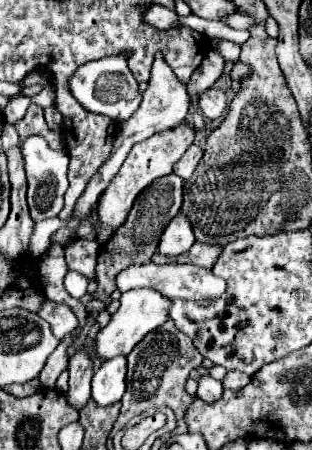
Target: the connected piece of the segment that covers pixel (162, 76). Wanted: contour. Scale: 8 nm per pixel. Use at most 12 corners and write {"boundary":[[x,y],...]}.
{"boundary":[[156,55],[140,109],[118,123],[112,157],[74,217],[98,201],[134,143],[186,121],[186,85]]}

